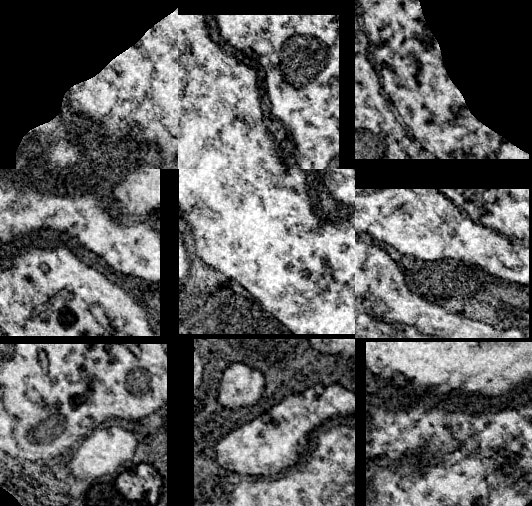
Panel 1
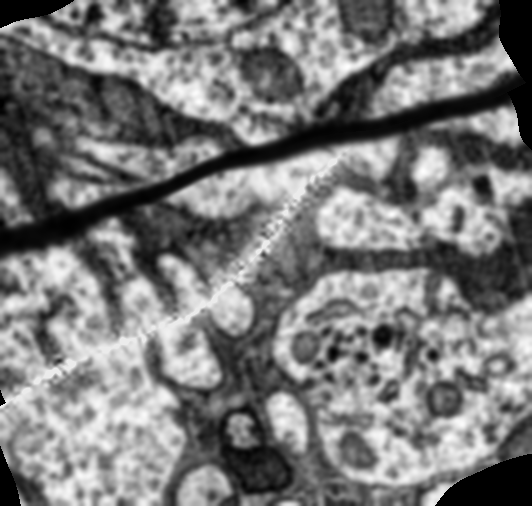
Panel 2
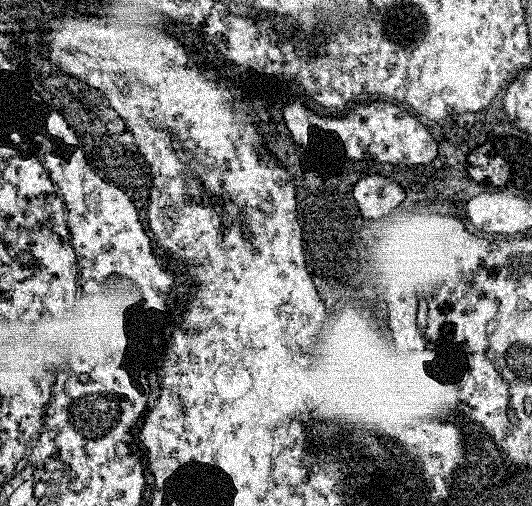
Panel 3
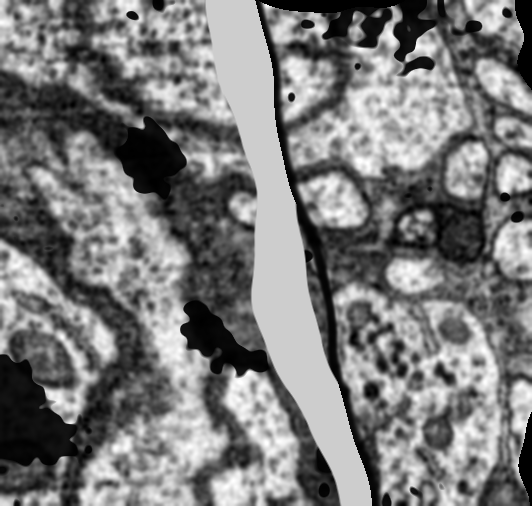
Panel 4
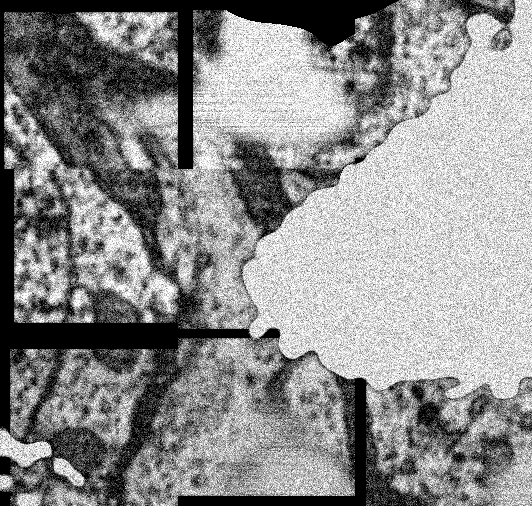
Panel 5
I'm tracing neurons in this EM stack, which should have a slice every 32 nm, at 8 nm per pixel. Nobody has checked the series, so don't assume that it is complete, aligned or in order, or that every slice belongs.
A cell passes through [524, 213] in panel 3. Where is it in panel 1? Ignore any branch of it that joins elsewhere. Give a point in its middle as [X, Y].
[104, 451]

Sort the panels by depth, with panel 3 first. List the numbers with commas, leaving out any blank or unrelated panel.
3, 1, 5, 2, 4

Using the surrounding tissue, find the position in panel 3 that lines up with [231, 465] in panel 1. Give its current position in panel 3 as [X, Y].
[429, 139]

